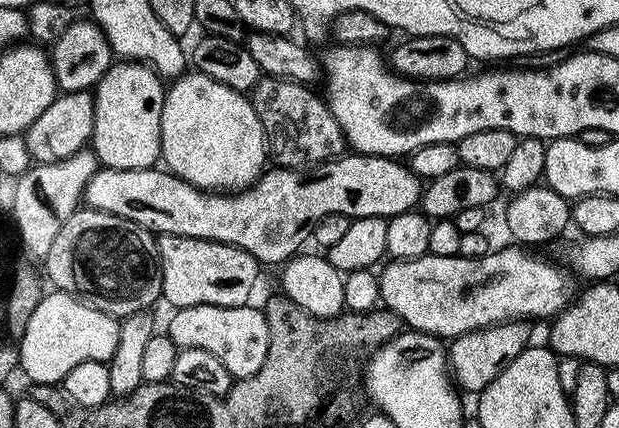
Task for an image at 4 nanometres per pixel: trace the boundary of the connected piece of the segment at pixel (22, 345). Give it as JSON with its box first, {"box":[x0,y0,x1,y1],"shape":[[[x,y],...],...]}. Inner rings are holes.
{"box":[18,290,120,384],"shape":[[[52,290],[44,294],[37,309],[33,309],[33,317],[29,317],[29,325],[18,344],[18,366],[35,383],[62,384],[69,369],[81,365],[81,361],[111,360],[118,345],[119,327],[120,320],[106,315],[98,306],[66,291]]]}

